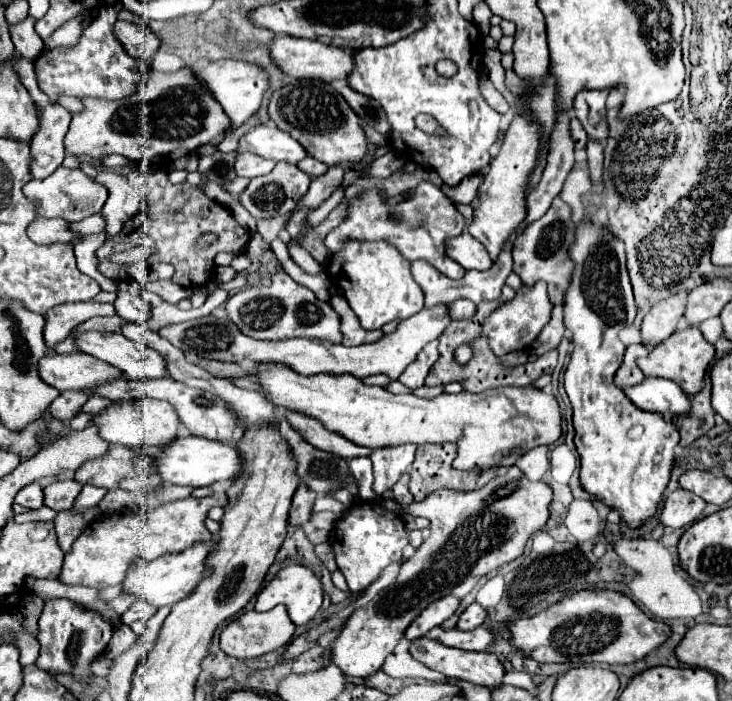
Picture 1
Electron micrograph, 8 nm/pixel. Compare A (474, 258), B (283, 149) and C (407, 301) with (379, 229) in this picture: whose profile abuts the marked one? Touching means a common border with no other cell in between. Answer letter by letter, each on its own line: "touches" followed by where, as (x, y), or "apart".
A: touches (448, 255)
B: apart
C: touches (374, 240)

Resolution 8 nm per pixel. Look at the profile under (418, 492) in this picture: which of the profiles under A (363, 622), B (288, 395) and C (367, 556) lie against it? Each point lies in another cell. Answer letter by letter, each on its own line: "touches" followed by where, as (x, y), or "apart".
A: touches (446, 488)
B: touches (454, 457)
C: apart

